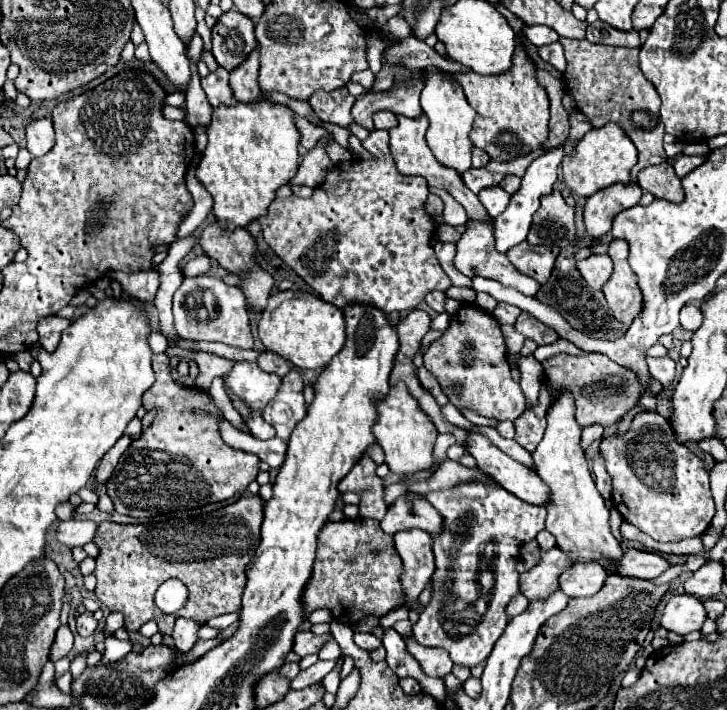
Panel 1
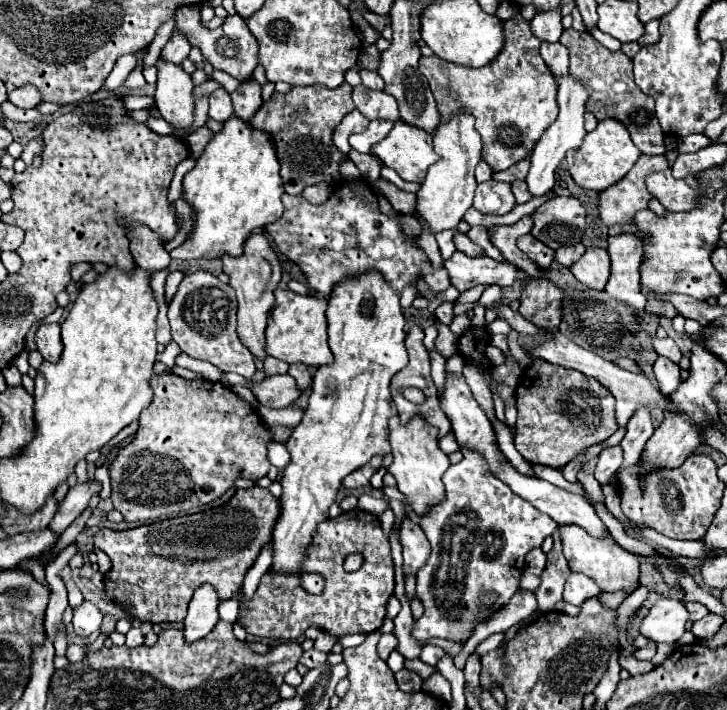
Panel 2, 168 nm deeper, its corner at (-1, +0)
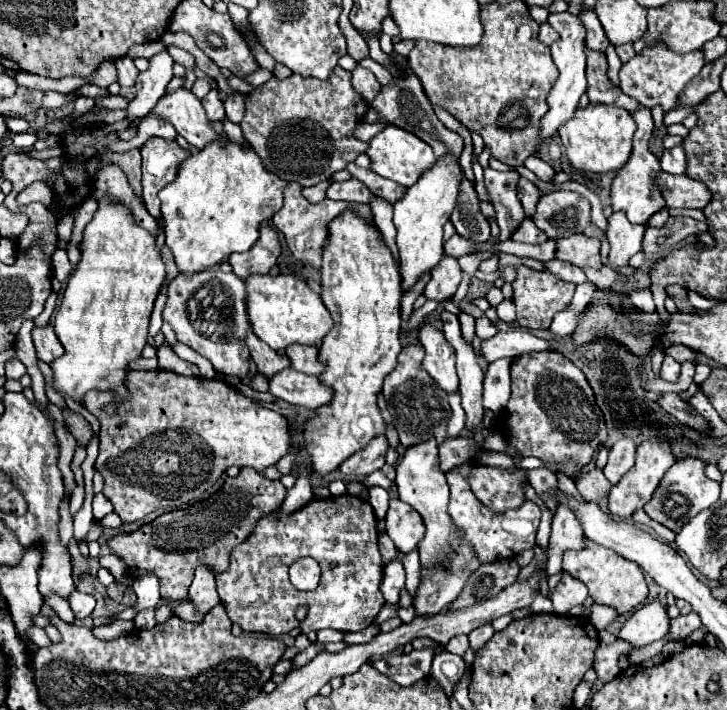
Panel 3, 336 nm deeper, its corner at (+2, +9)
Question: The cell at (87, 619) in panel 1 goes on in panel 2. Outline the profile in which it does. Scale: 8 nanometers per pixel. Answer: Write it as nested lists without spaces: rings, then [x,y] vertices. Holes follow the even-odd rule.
[[[84,601],[80,607],[74,609],[72,625],[74,625],[76,635],[80,635],[80,637],[90,637],[94,631],[98,631],[100,623],[102,623],[102,613],[98,611],[96,605]]]

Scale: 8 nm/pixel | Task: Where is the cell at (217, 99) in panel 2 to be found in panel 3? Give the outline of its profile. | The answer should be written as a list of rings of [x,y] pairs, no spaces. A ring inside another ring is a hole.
[[[211,90],[211,92],[201,100],[201,104],[203,104],[203,108],[205,108],[205,112],[207,112],[207,118],[209,118],[211,122],[215,122],[215,120],[223,120],[223,118],[225,118],[223,102],[219,100],[217,90]]]

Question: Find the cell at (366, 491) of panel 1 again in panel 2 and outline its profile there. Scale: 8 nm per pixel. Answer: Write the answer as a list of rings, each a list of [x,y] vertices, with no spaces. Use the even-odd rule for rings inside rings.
[[[376,455],[376,457],[372,457],[364,467],[356,469],[354,473],[350,473],[342,483],[344,483],[344,487],[348,487],[348,489],[364,487],[364,485],[370,483],[370,477],[372,477],[380,467],[382,467],[382,457]]]

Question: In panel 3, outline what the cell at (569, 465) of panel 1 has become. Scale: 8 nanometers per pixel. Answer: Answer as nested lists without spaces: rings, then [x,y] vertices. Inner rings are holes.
[[[587,540],[587,550],[577,550],[577,552],[569,550],[569,552],[565,552],[563,570],[567,574],[571,574],[573,578],[581,580],[587,586],[589,596],[593,598],[595,604],[611,606],[613,610],[617,610],[617,616],[623,616],[623,614],[629,614],[629,612],[637,610],[649,594],[645,576],[643,576],[641,568],[637,568],[637,564],[625,560],[623,556],[619,556],[613,550],[607,550],[605,546],[593,544],[591,540]]]

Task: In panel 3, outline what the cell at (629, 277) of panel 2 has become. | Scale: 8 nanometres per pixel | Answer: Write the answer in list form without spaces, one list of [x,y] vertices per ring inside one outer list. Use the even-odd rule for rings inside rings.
[[[613,212],[607,218],[607,230],[605,236],[611,244],[609,260],[617,266],[627,266],[629,258],[641,250],[645,226],[631,224],[625,216],[625,212]]]

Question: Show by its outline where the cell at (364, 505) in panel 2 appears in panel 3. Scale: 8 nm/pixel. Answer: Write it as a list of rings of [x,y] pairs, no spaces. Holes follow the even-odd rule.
[[[399,498],[391,500],[385,522],[387,522],[387,536],[401,552],[415,550],[421,536],[425,534],[421,516],[417,516],[417,512],[413,512],[413,508],[409,508],[409,504],[401,502]]]

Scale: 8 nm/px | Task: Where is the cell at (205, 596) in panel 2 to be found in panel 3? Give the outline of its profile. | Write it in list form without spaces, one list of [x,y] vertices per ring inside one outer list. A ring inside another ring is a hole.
[[[199,564],[195,568],[195,578],[189,586],[189,600],[201,614],[207,614],[221,602],[215,590],[215,574],[211,568],[205,568],[205,564]]]

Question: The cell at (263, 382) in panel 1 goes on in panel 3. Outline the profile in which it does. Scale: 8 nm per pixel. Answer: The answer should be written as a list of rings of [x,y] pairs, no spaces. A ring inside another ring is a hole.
[[[287,368],[273,376],[269,382],[269,392],[279,400],[309,410],[317,410],[329,404],[329,400],[333,398],[333,390],[327,384],[323,384],[317,376],[301,374],[293,368]]]

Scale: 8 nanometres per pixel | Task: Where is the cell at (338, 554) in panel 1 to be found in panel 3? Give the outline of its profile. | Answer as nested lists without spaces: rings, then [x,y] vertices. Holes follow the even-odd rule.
[[[343,494],[337,498],[311,500],[297,512],[289,516],[277,516],[275,512],[263,516],[249,538],[233,548],[231,564],[225,572],[217,576],[219,598],[233,622],[237,622],[245,632],[263,632],[271,636],[287,634],[293,628],[299,628],[303,634],[319,632],[323,628],[333,628],[339,632],[361,632],[371,626],[385,604],[385,598],[379,590],[383,578],[381,554],[377,548],[377,518],[369,502],[359,496]],[[299,558],[313,558],[321,566],[319,586],[311,592],[297,590],[289,582],[289,566]],[[299,604],[309,606],[309,614],[303,622],[295,618],[295,608]]]

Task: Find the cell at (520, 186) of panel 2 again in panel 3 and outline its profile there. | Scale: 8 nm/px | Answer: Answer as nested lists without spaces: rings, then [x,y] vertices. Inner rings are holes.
[[[521,178],[519,180],[519,200],[521,200],[521,206],[523,206],[527,218],[533,218],[539,198],[541,198],[539,188],[533,182],[529,182],[527,178]]]

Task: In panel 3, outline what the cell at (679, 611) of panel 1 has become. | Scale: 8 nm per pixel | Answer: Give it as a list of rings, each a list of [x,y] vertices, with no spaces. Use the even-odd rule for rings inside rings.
[[[651,602],[643,604],[637,612],[633,612],[627,618],[617,638],[629,642],[633,648],[643,648],[655,640],[665,638],[667,630],[669,630],[667,608],[659,602]]]

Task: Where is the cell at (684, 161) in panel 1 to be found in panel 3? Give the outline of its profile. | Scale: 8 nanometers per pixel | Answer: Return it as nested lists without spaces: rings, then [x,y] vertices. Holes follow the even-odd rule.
[[[675,146],[673,150],[665,150],[661,156],[661,168],[669,174],[685,174],[687,160],[685,160],[683,148]]]

